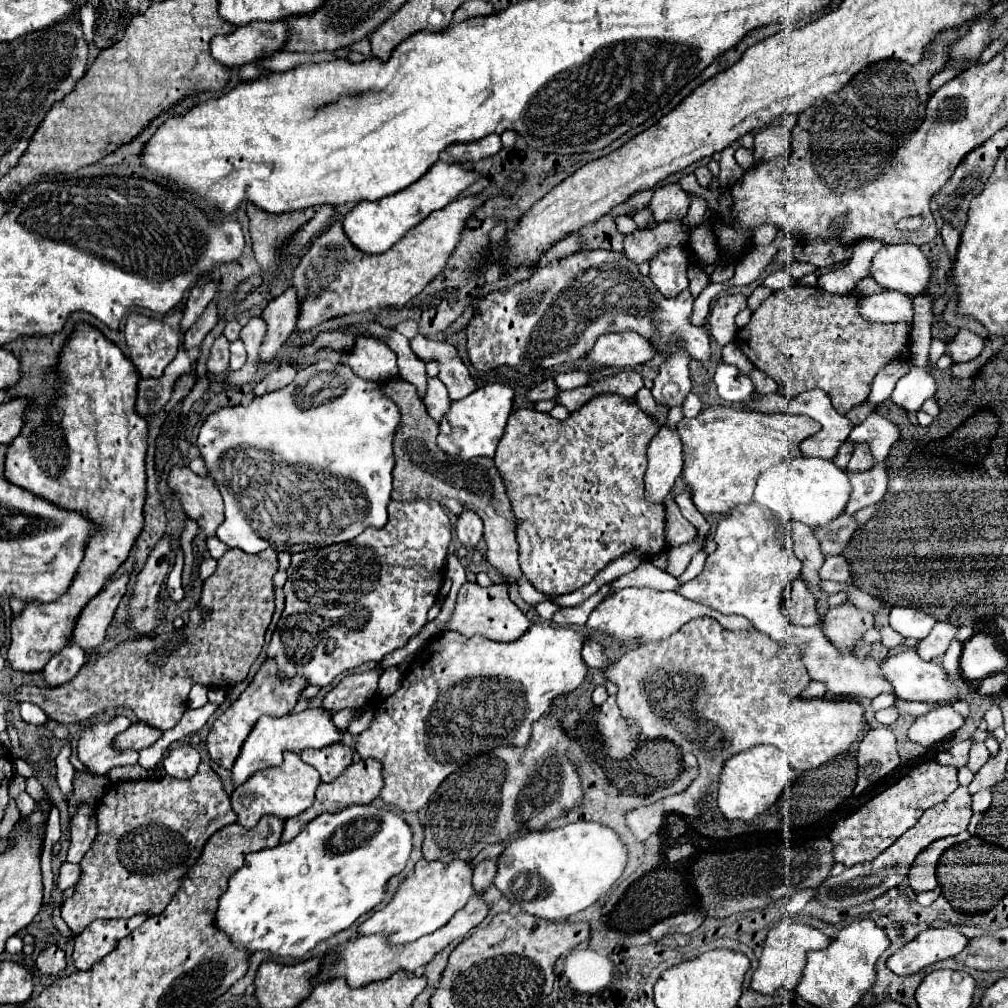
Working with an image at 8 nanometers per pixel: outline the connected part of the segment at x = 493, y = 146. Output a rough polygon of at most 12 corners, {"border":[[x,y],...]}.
{"border":[[500,135],[454,143],[446,151],[456,163],[474,163],[502,149]]}

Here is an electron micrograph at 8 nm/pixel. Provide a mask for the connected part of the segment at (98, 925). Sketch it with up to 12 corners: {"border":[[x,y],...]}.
{"border":[[148,913],[94,921],[74,939],[82,971],[112,953]]}

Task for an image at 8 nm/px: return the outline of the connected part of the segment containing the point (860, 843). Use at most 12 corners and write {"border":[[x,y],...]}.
{"border":[[936,759],[830,833],[846,867],[872,861],[926,809],[958,789],[956,769]]}

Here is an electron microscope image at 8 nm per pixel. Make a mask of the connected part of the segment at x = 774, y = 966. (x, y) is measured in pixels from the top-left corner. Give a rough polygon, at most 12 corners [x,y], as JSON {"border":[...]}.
{"border":[[788,919],[770,929],[752,989],[796,989],[808,951],[832,941]]}

